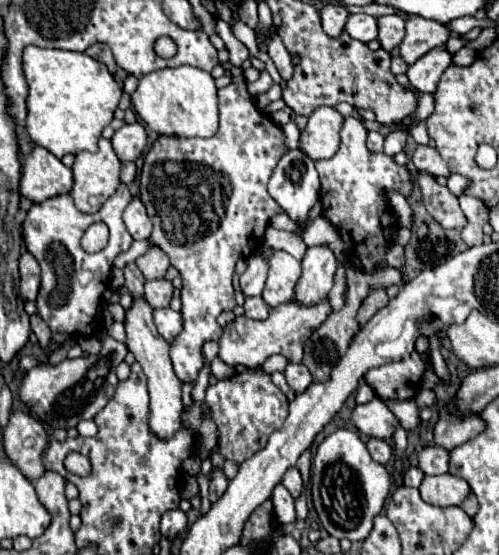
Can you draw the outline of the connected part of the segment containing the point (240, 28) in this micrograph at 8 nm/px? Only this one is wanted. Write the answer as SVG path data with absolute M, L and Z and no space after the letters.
M239 20L231 27L234 36L244 45L246 45L249 50L250 56L256 57L265 63L266 71L270 74L274 83L280 84L282 78L278 73L273 61L270 59L270 57L268 57L268 53L261 52L258 49L256 34L254 33L255 30L244 24L245 23Z

